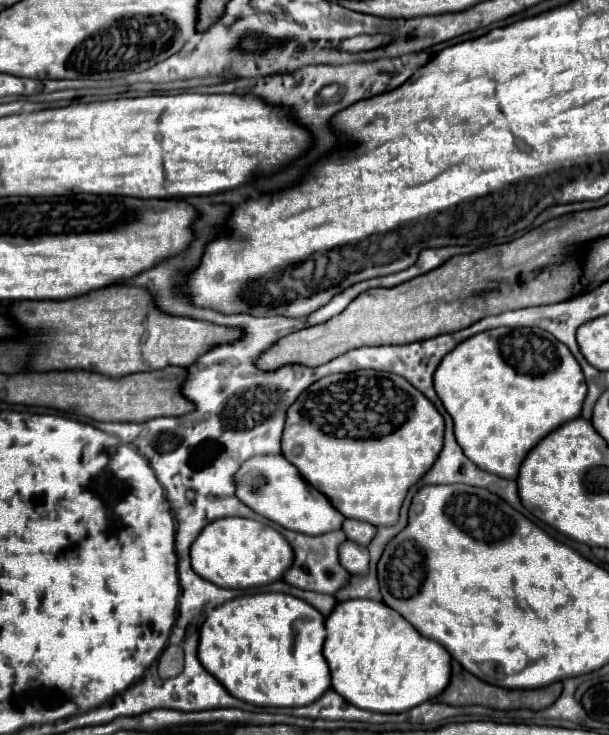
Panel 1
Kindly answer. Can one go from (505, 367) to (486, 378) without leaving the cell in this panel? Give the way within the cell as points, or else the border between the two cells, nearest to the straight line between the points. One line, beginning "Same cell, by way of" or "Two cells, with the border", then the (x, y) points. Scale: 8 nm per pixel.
Same cell, by way of (495, 372)

